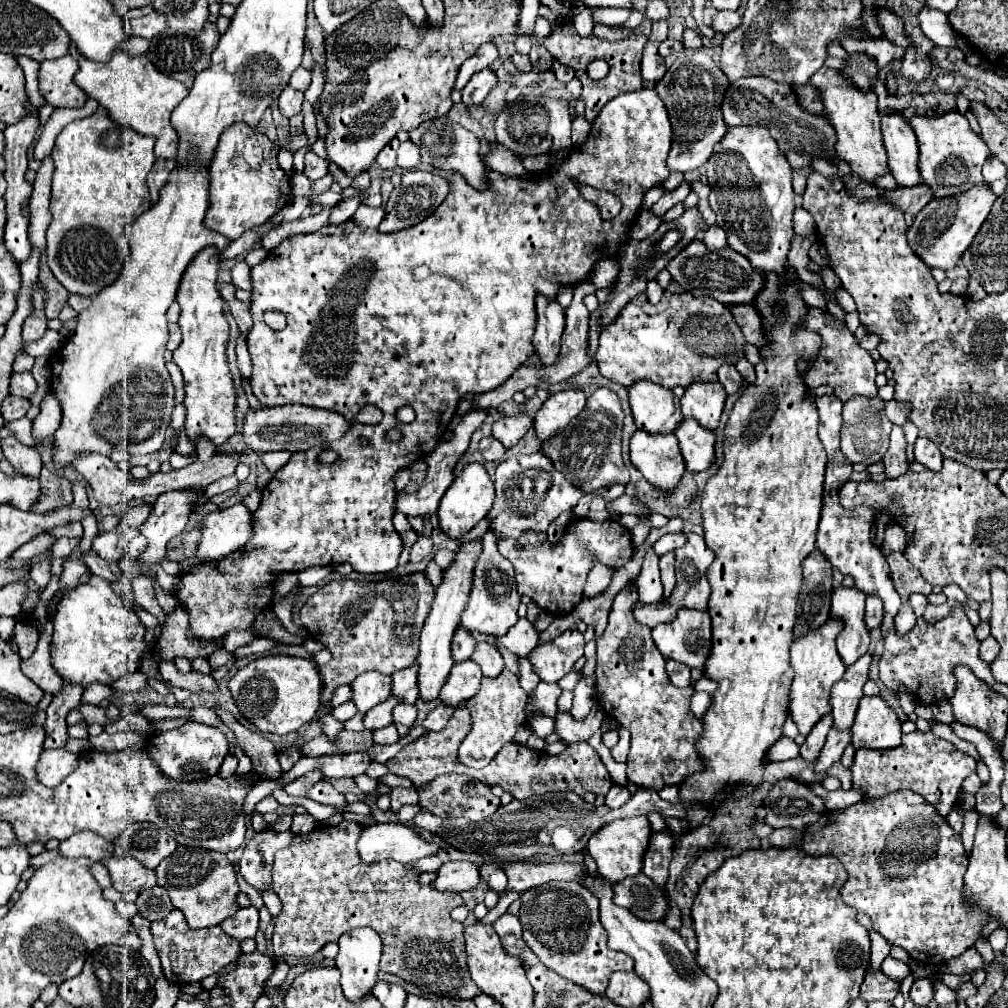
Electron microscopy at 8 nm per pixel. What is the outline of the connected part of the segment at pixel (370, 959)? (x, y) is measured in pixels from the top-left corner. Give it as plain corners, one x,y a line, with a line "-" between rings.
355,928
339,938
339,954
335,958
341,970
343,994
357,1002
369,994
377,982
381,958
381,938
371,928

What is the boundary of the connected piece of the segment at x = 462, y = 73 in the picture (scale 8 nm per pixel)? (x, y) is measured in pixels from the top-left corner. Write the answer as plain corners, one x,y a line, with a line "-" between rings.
495,42
483,44
483,46
479,48
479,54
467,58
467,62
463,62
463,66
459,68
455,88
457,88
457,90
463,90
465,84
469,82
469,78
471,78
475,72
487,68
495,58
497,58
497,46
495,46

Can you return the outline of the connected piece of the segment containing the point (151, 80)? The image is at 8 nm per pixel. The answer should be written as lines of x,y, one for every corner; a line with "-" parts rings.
71,44
69,54
79,62
79,72
75,74
75,84
95,98
113,120
127,124
139,134
155,136
155,158
169,160
177,158
179,152
179,132
171,126
171,112
175,106
189,94
183,82
173,80
171,76
159,72
147,56
129,58
123,50
115,50
109,62
93,62
77,54
75,44

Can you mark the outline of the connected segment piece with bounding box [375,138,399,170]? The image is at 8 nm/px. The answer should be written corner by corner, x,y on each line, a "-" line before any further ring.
393,138
381,152
379,152
379,156
377,156
377,160
375,160
375,164
379,166
379,168
383,168
383,170
393,170
395,168
395,154
397,154
397,146
399,146
399,140
397,138

